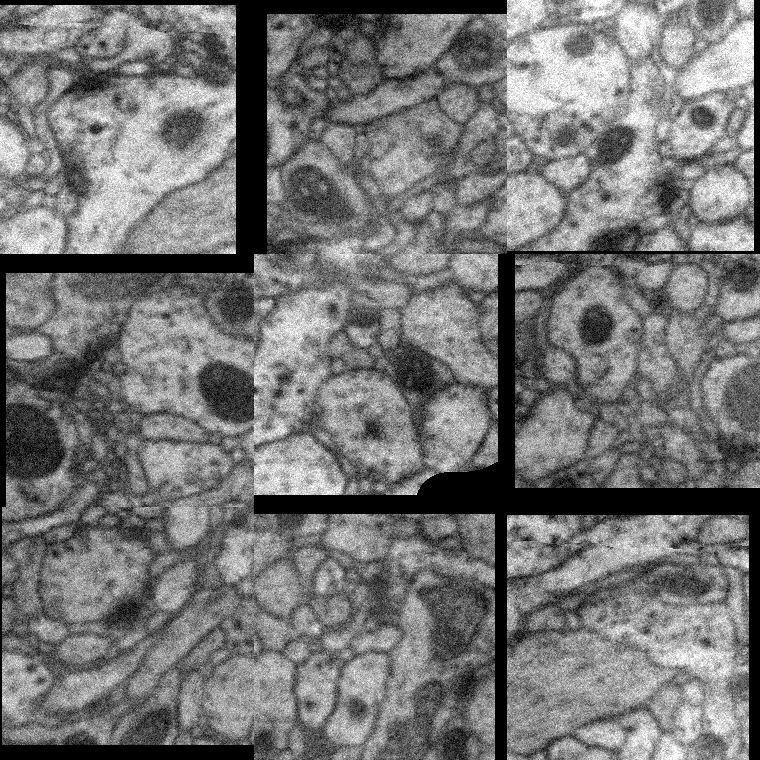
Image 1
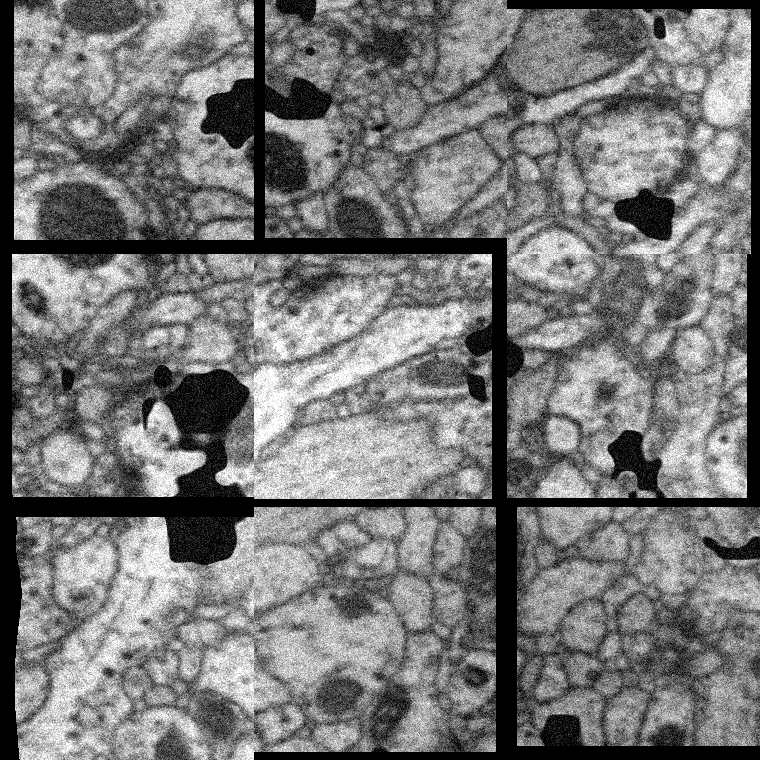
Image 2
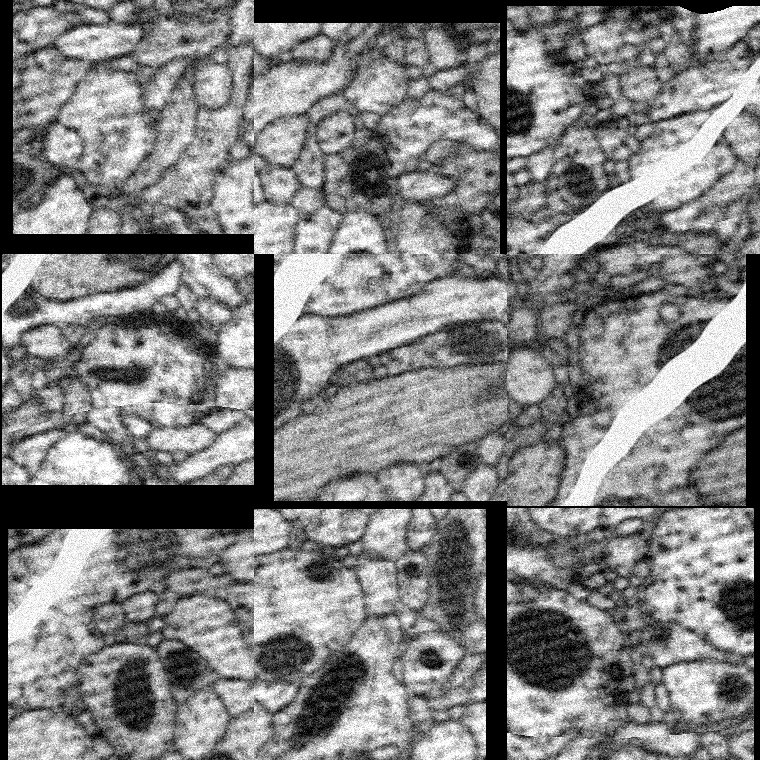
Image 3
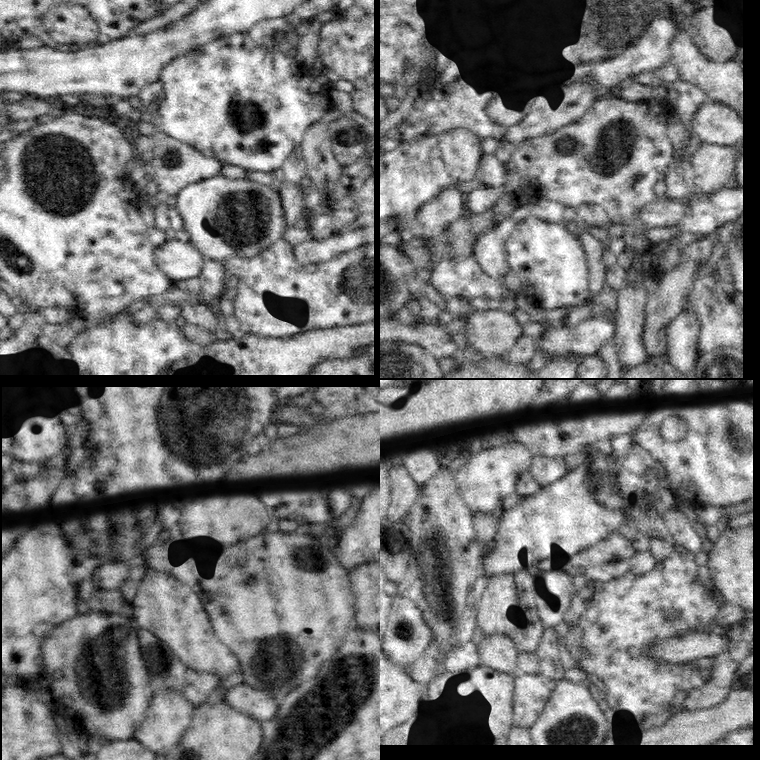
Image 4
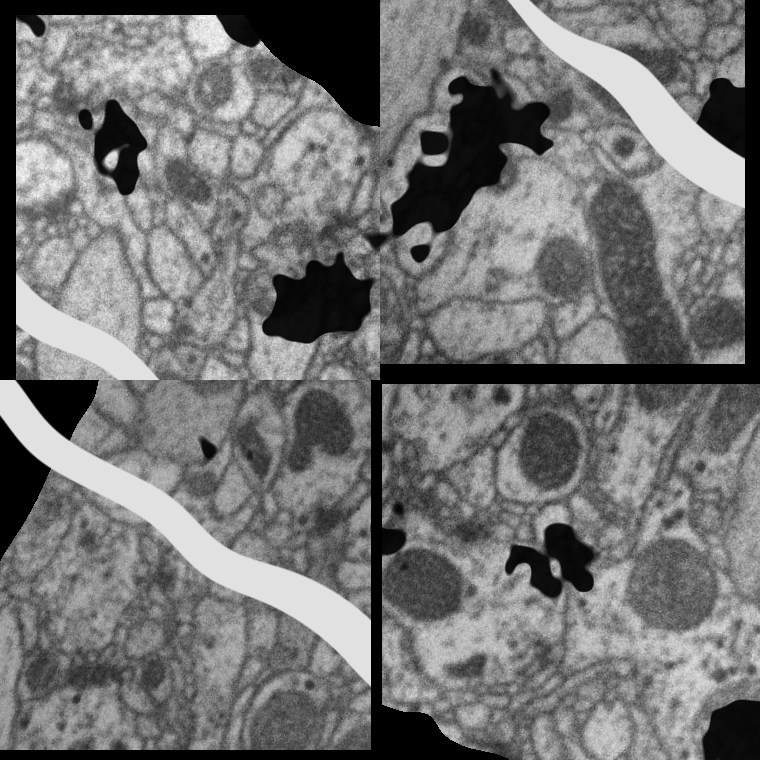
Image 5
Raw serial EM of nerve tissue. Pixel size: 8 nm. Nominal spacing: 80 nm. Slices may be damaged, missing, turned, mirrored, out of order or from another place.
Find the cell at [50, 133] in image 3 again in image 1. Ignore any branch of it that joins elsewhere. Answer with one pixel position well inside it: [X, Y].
[560, 368]

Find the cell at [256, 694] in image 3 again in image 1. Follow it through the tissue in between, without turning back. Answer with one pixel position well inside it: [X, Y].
[571, 173]

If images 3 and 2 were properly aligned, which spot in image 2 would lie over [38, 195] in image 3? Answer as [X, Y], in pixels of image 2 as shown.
[535, 485]

